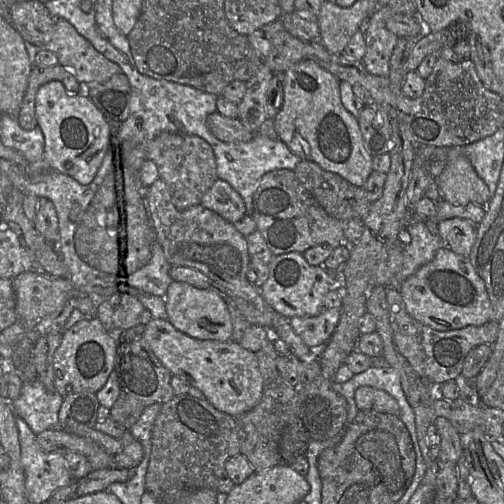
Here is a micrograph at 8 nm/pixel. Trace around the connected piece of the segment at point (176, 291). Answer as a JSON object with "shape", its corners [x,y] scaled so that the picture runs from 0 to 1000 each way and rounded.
{"shape":[[[341,560],[323,595],[329,603],[331,633],[353,657],[377,671],[407,679],[464,679],[464,653],[454,609],[431,585]]]}

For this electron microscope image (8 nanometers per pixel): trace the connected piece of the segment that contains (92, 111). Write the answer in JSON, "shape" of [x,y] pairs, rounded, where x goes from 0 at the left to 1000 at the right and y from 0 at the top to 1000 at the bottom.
{"shape":[[[111,159],[75,175],[69,236],[85,274],[85,313],[99,337],[135,349],[159,371],[175,367],[216,278],[216,242],[167,185],[137,187]]]}

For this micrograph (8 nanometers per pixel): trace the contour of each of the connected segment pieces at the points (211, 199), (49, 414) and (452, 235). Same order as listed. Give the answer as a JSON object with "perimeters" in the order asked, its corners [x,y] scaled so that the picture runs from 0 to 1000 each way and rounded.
{"perimeters":[[[[437,355],[405,385],[397,407],[458,446],[490,429],[480,391],[448,359]]],[[[77,756],[46,760],[40,786],[22,800],[36,837],[52,841],[69,863],[89,853],[115,849],[115,815],[125,794],[109,776],[91,776]]],[[[893,433],[871,440],[869,462],[881,490],[931,512],[946,474],[948,446],[931,435]]]]}

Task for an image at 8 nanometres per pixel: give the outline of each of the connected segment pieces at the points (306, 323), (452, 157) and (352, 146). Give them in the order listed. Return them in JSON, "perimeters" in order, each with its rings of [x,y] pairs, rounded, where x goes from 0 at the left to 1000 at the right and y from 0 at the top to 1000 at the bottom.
{"perimeters":[[[[645,617],[627,629],[579,631],[585,661],[621,694],[635,694],[661,667],[681,633],[679,617]]],[[[913,290],[889,296],[879,341],[843,383],[843,391],[861,401],[883,397],[901,407],[968,407],[974,389],[968,369],[944,343],[929,313],[917,306]]],[[[607,119],[565,141],[563,194],[544,236],[552,276],[597,315],[621,319],[639,335],[671,345],[696,365],[720,371],[740,341],[740,310],[724,292],[710,236],[687,218],[675,188],[675,159],[623,121]]]]}

